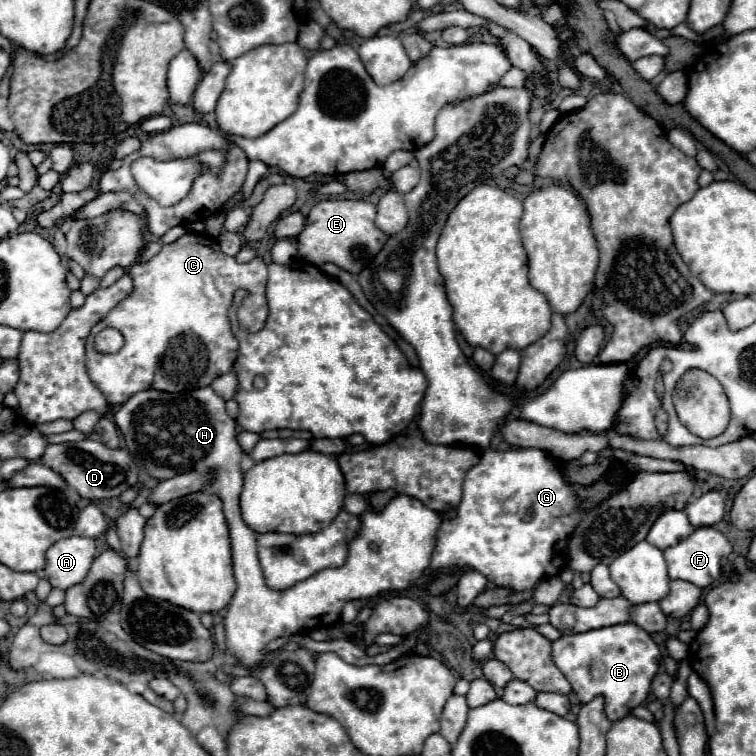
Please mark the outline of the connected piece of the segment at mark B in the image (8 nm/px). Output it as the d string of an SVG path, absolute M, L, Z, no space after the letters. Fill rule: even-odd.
M634 623L610 625L586 633L568 633L552 643L552 657L578 693L580 703L602 695L610 721L626 717L648 697L650 683L660 667L660 649L654 639Z

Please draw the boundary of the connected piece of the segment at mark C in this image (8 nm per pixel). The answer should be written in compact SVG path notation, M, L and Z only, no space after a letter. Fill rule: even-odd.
M188 233L176 239L170 245L164 245L162 251L150 261L138 261L128 271L134 279L134 291L122 303L118 303L90 333L86 339L86 367L94 385L104 393L106 401L112 405L126 403L134 393L146 389L158 389L168 393L194 391L200 387L208 387L216 377L228 373L238 355L238 341L230 331L228 309L232 305L234 293L242 289L246 291L264 291L268 269L266 263L256 257L250 263L238 263L234 257L224 255L220 249L204 245L196 235ZM106 327L120 329L124 335L124 347L114 355L102 355L94 349L94 337Z

